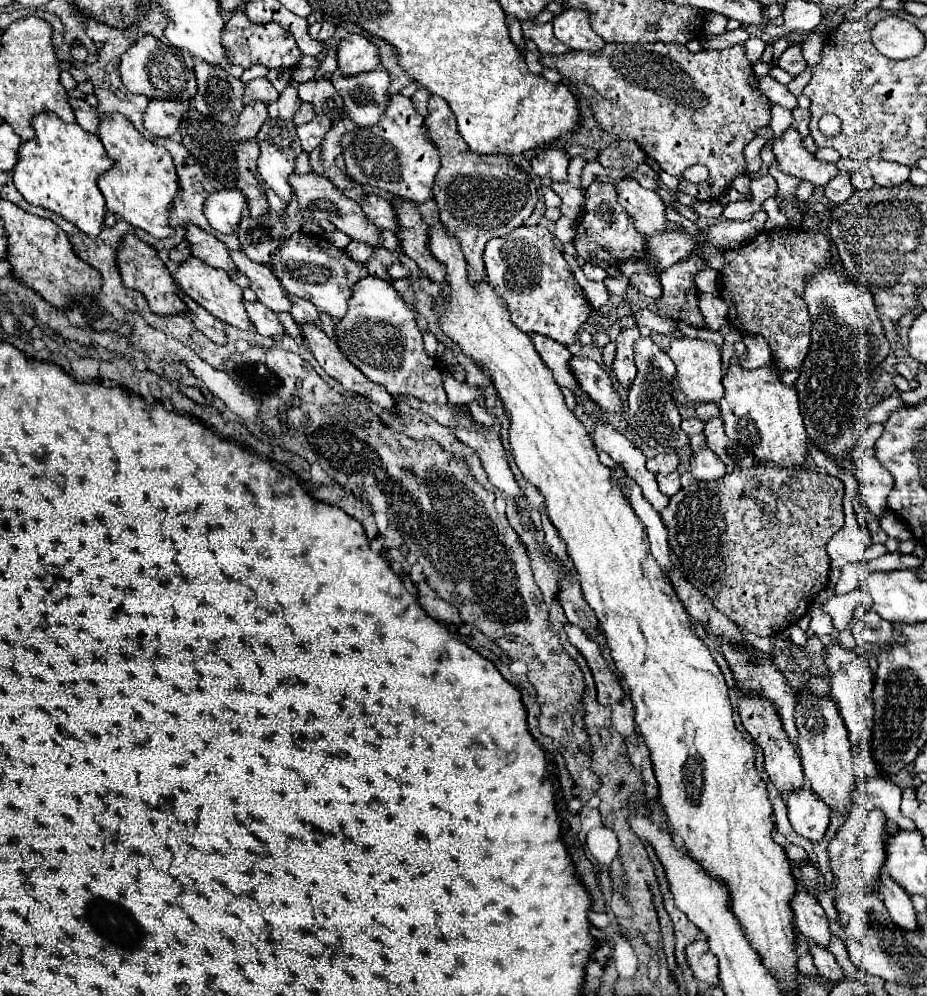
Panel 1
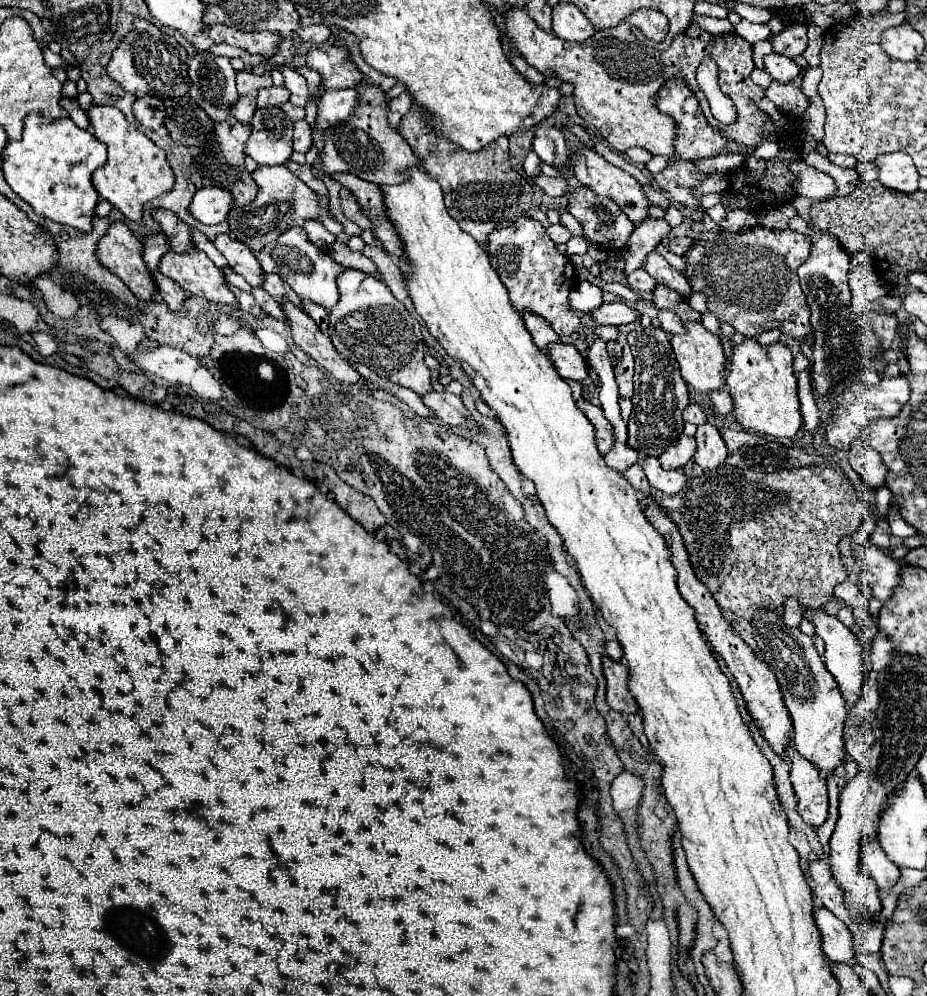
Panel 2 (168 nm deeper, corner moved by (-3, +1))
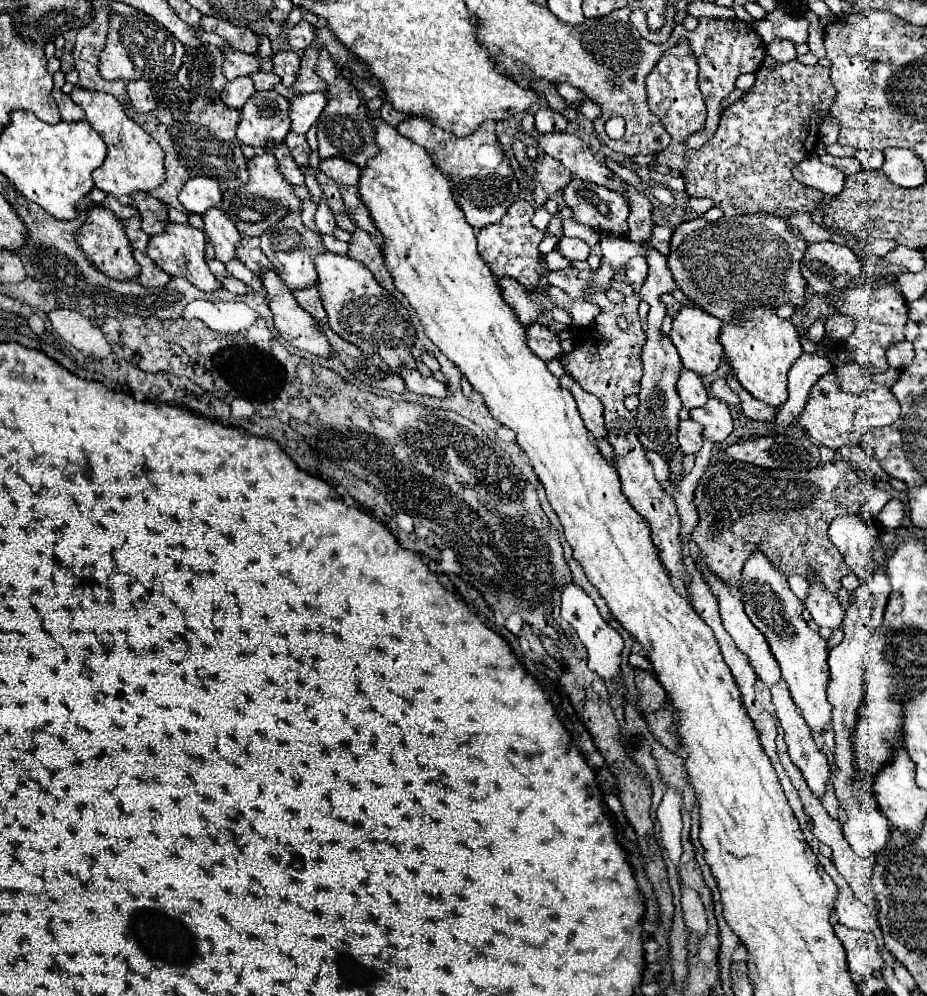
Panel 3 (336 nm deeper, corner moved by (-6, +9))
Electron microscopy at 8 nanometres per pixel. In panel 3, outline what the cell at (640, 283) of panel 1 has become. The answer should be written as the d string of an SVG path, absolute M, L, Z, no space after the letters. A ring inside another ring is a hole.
M636 256L636 258L628 260L626 266L624 266L624 270L626 270L626 282L630 282L630 284L640 284L640 282L644 282L646 272L648 272L646 258L644 258L644 256Z

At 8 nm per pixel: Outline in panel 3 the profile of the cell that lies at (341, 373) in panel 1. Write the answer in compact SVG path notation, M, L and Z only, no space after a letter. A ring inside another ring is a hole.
M260 270L260 278L262 278L262 284L264 284L264 296L268 298L268 306L270 306L270 312L274 316L274 326L276 326L278 334L290 346L294 346L298 350L306 350L310 354L324 356L324 358L332 356L332 354L328 354L328 340L324 338L324 334L320 334L320 330L316 330L316 320L310 314L304 314L304 310L300 310L300 306L292 298L292 290L288 290L288 286L284 286L280 282L280 278L276 278L276 272Z

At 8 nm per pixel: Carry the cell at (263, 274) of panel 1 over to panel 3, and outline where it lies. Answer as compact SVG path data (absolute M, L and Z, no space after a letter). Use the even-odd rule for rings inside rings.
M220 208L206 210L202 214L202 220L204 220L206 240L214 246L216 258L220 262L228 262L236 258L234 250L240 242L240 232L236 230L236 226L232 226L232 220Z

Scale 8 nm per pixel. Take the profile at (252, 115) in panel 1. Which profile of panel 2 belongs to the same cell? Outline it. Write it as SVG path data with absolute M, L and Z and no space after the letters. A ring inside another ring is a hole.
M257 92L253 94L247 94L247 96L241 96L237 100L237 106L233 106L231 114L241 122L241 124L249 124L253 114L257 110Z

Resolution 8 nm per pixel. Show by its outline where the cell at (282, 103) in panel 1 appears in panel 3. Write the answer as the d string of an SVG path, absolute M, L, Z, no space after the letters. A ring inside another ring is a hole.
M262 70L250 74L250 78L254 80L256 90L272 90L272 88L280 82L280 78L276 78L276 74L272 74L272 72L262 72Z

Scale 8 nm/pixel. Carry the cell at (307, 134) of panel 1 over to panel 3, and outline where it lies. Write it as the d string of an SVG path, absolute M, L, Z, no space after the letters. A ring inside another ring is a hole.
M290 132L284 142L286 142L286 146L288 146L292 158L296 160L296 164L306 164L306 162L308 162L310 146L308 146L304 134L292 134L292 132Z

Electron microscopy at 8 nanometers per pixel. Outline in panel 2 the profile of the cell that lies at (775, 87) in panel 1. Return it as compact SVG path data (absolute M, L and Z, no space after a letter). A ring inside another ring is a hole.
M771 52L771 54L767 54L763 58L763 62L765 62L765 70L773 76L773 80L777 80L781 84L793 82L797 78L797 74L799 74L799 68L795 66L795 62L781 56L781 54Z

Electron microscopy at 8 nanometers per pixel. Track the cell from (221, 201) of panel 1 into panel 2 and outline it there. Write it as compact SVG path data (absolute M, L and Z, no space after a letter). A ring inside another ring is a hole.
M201 188L193 196L191 214L203 224L221 224L233 208L233 196L225 188Z

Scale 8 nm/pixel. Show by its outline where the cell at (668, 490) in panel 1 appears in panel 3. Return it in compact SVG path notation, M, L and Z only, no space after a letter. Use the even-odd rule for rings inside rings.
M646 452L646 458L648 458L648 462L652 464L652 470L654 470L654 476L656 476L656 480L658 482L664 482L664 480L668 480L668 464L656 454L656 452Z

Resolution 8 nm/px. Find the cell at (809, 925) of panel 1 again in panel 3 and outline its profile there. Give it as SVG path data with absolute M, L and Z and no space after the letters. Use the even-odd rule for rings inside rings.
M836 924L834 932L846 950L848 970L854 978L862 980L868 976L880 976L884 968L884 958L880 956L874 934L860 932L860 930L848 930L842 924Z

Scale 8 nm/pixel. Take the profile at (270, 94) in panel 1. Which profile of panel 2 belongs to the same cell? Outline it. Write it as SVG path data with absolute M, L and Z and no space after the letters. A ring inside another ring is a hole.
M247 70L243 72L237 72L237 90L239 94L249 94L251 90L261 90L261 88L271 88L273 86L273 80L269 74L263 74L263 76L255 76Z

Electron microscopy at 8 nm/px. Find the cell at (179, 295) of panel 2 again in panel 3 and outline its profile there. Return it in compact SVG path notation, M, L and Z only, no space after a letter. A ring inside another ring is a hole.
M132 250L132 256L134 256L134 260L136 260L136 262L138 262L138 266L140 266L138 282L140 282L142 286L160 288L160 286L164 286L164 284L170 280L170 276L168 276L168 274L164 274L158 266L152 266L152 262L148 262L148 256L146 256L144 252Z

